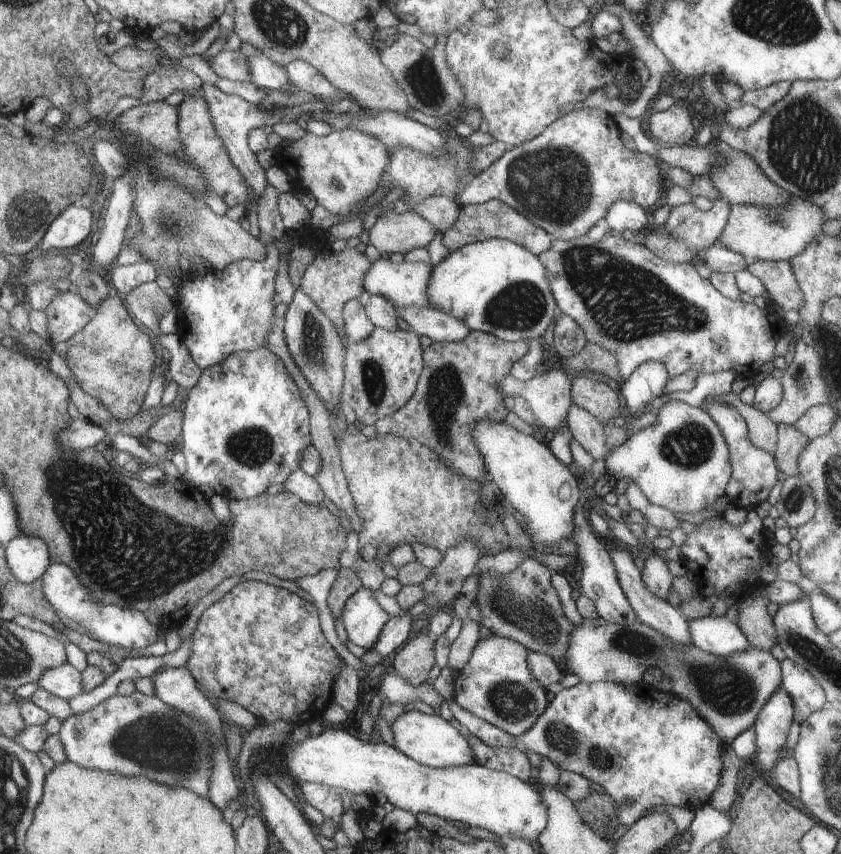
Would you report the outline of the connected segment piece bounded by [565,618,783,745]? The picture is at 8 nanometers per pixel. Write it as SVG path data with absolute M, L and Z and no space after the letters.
M600 618L583 619L578 628L573 627L565 663L581 681L614 681L630 686L642 682L645 672L656 667L669 678L670 692L689 701L709 721L724 744L729 745L739 734L752 728L783 682L781 662L770 651L750 646L728 656L713 655L693 643L670 640L638 621L619 625Z

